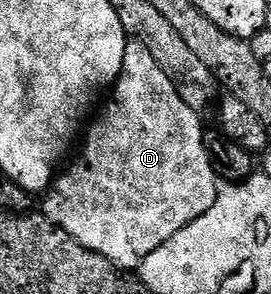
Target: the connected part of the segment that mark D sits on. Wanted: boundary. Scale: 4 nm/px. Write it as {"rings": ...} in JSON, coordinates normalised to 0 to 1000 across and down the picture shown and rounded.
{"rings":[[[469,139],[450,241],[413,316],[376,391],[343,405],[347,432],[303,497],[288,565],[232,575],[203,602],[151,677],[148,714],[236,776],[251,803],[310,830],[310,844],[424,891],[439,912],[509,912],[590,830],[635,816],[664,776],[708,762],[708,748],[753,735],[753,721],[797,694],[812,609],[768,544],[734,378],[694,367],[694,354],[664,340],[642,276],[576,218],[576,190],[561,190],[531,150]]]}

